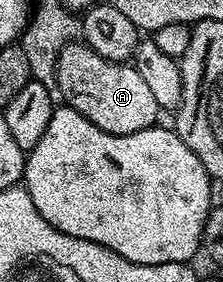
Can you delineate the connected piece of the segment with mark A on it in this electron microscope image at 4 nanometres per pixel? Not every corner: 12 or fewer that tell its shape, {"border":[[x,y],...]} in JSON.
{"border":[[82,40],[56,64],[58,97],[105,132],[155,125],[134,65]]}

